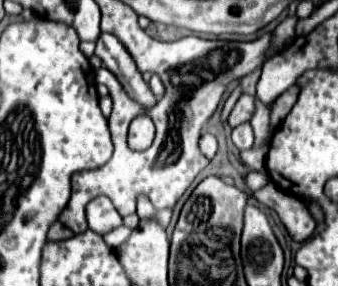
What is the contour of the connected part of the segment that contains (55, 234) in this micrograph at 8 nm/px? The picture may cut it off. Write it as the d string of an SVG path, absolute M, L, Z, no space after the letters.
M53 223L51 225L51 229L49 229L49 241L63 241L63 239L69 239L69 237L73 237L73 231L71 229L67 229L63 223Z

